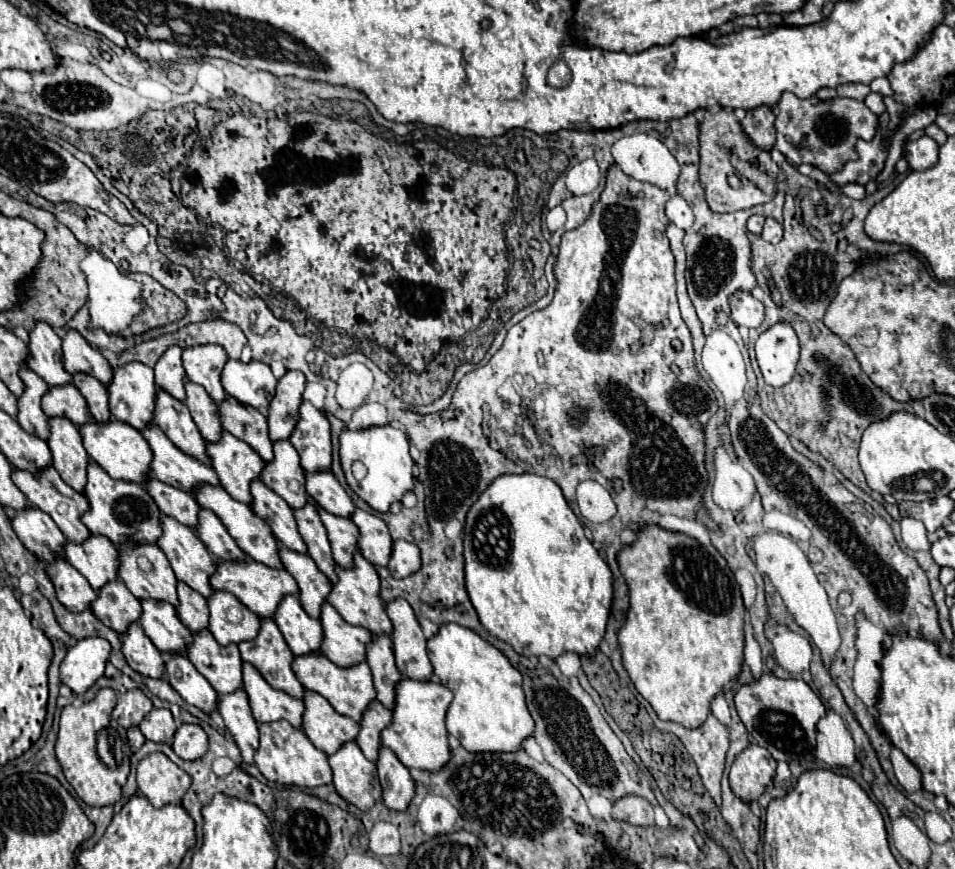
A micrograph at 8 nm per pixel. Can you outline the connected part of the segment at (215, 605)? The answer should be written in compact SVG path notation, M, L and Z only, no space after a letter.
M214 591L208 599L210 623L208 631L220 645L250 641L258 635L260 617L242 605L228 591Z

